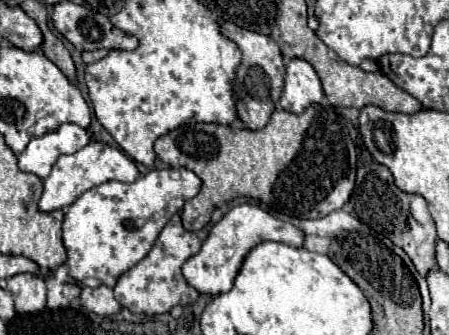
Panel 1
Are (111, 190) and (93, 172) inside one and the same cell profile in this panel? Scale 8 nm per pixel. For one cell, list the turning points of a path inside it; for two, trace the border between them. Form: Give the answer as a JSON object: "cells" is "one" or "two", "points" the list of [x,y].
{"cells":"two","points":[[70,205],[88,189],[106,183],[106,181],[116,180],[122,183],[133,183],[141,176]]}

